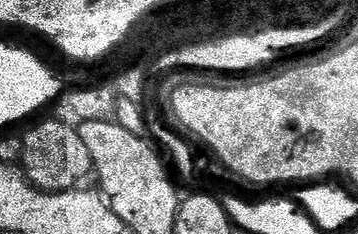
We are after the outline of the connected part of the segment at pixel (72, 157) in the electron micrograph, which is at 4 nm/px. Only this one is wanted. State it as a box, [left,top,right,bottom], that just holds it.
[19,119,93,193]

